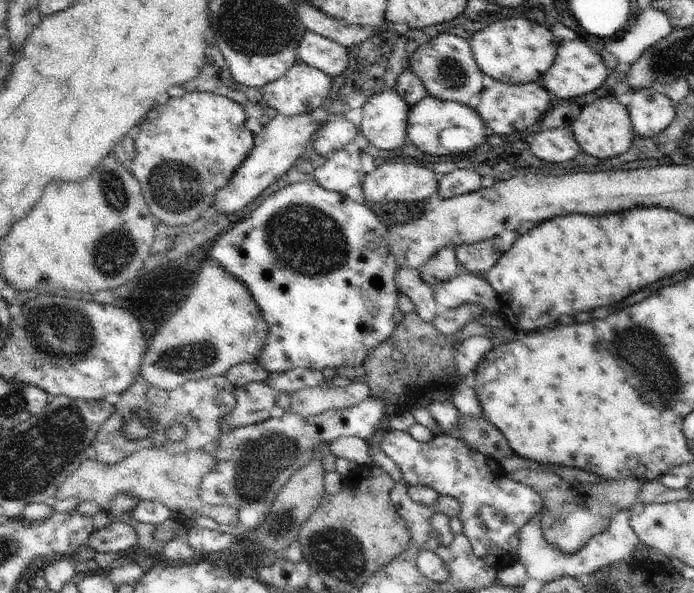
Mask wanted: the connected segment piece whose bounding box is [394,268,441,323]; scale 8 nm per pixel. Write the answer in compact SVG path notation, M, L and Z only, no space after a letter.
M397 269L395 274L395 286L398 292L406 294L415 305L415 312L424 320L432 323L441 309L434 300L432 287L430 287L420 276L418 269Z

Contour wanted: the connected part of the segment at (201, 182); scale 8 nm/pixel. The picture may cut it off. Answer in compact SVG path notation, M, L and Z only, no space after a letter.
M186 91L180 97L166 97L148 112L139 126L140 133L134 142L137 154L128 169L141 185L144 200L157 220L162 218L170 226L190 224L200 218L200 212L210 208L214 192L228 184L254 149L255 134L244 127L247 118L240 104L205 91Z

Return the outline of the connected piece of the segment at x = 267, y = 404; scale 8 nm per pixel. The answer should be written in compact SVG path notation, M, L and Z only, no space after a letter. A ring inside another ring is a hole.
M252 382L244 387L236 387L236 408L226 416L224 425L231 428L254 425L270 419L270 410L275 406L277 399L275 390L267 383Z

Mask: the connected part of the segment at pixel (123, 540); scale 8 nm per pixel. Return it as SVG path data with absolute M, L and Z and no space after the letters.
M117 521L110 526L95 529L86 547L100 553L126 554L130 549L136 547L135 538L138 537L132 524Z

